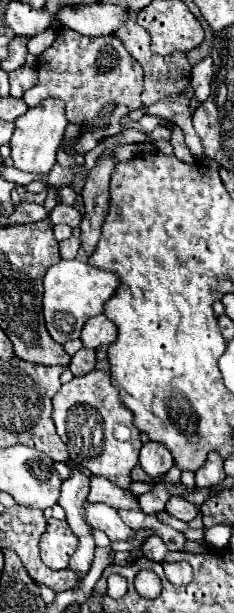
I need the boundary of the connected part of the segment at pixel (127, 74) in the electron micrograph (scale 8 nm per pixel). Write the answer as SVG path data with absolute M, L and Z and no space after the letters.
M60 27L56 41L38 57L38 83L24 93L28 107L36 107L46 97L58 97L66 103L68 121L80 123L100 123L100 109L106 103L126 105L130 111L142 109L142 67L130 57L122 41L114 35L108 37L86 37L68 27Z

